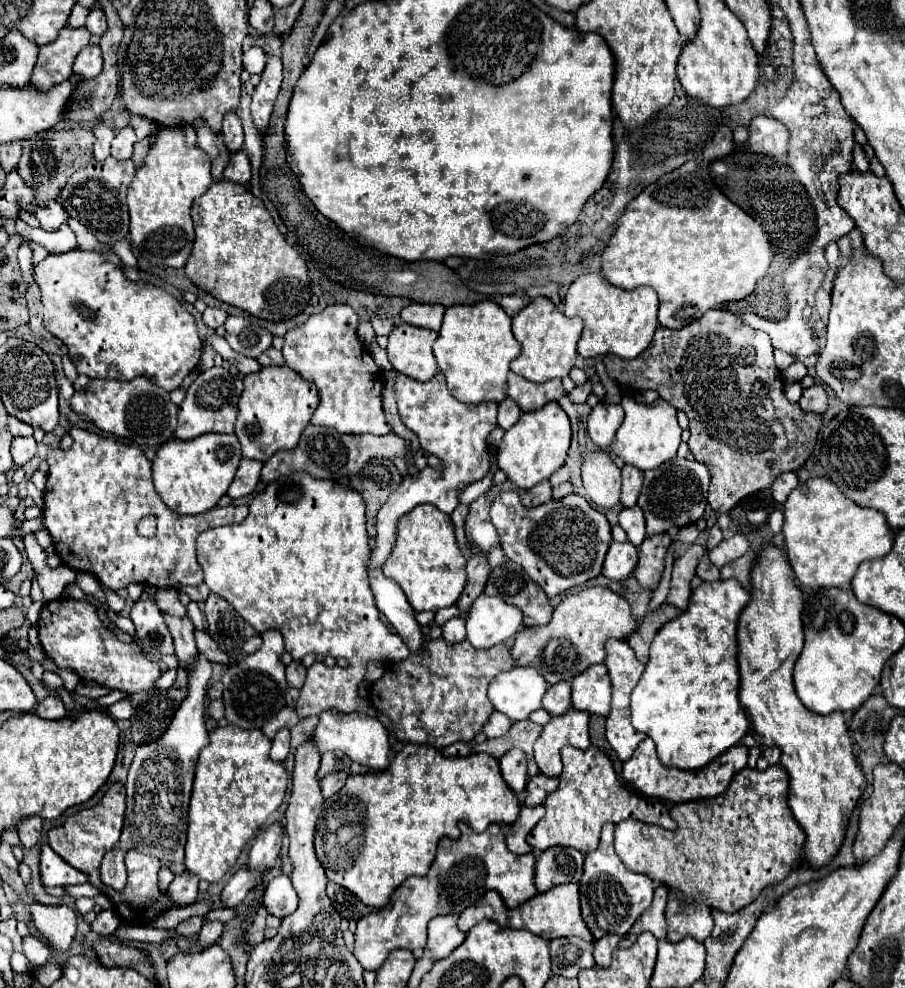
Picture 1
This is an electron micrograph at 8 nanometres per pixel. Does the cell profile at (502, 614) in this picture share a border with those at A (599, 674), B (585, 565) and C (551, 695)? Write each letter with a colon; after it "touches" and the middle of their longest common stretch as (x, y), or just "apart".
A: apart
B: apart
C: apart

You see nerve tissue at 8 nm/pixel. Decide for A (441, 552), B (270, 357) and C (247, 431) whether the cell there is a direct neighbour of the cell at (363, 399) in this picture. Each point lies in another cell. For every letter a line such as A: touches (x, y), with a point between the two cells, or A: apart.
A: apart
B: touches (283, 357)
C: touches (311, 383)

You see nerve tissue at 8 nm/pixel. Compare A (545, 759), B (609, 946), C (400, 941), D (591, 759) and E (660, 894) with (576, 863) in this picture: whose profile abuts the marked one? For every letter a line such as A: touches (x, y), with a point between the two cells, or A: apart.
A: apart
B: apart
C: touches (534, 873)
D: touches (563, 847)
E: apart

